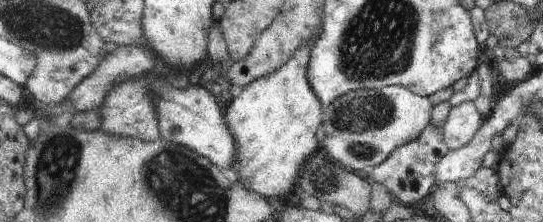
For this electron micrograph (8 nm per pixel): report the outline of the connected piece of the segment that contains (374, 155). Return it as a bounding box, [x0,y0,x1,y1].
[321,86,434,171]

